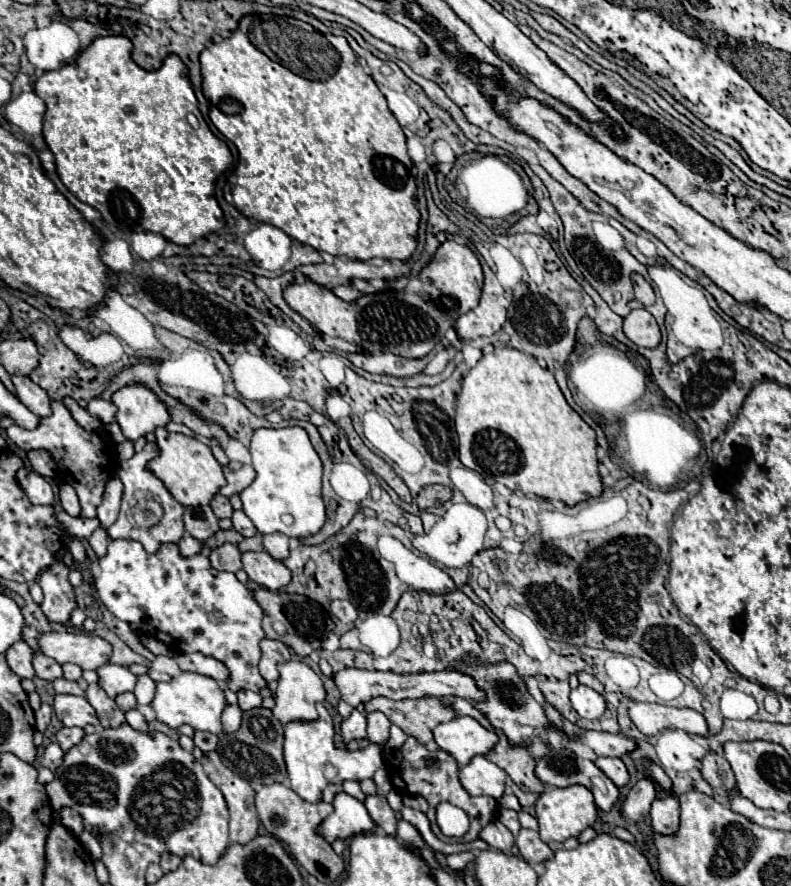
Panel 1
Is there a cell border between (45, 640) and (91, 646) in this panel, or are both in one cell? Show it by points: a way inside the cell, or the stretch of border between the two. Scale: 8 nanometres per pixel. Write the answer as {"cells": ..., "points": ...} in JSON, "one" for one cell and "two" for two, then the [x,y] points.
{"cells":"one","points":[[83,649]]}

